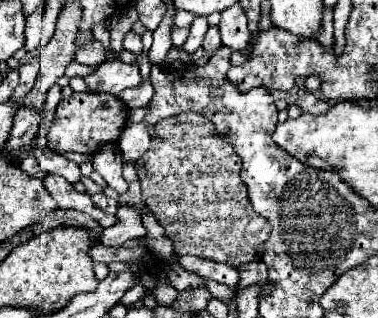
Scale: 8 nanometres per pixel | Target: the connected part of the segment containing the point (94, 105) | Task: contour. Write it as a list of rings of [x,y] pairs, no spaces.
[[[72,94],[70,98],[60,100],[54,122],[48,130],[48,146],[50,150],[64,152],[80,152],[80,154],[96,154],[104,144],[116,142],[128,124],[128,108],[124,102],[112,94]]]

